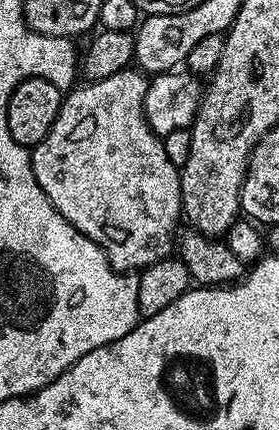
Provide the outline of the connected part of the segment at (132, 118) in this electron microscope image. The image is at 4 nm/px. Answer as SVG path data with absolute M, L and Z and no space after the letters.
M129 67L110 75L110 79L88 81L82 85L73 88L61 100L58 119L50 127L46 139L42 139L31 150L34 179L38 179L38 187L46 191L56 210L76 230L82 231L100 245L115 271L136 273L173 252L179 230L178 222L182 217L182 211L150 211L150 207L146 205L150 195L138 199L140 193L136 193L134 163L120 163L120 143L124 143L126 139L126 143L132 145L136 127L142 127L140 121L144 115L138 115L138 107L144 107L148 81L139 68Z

